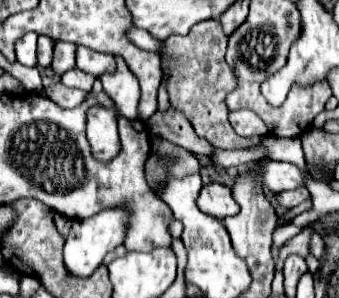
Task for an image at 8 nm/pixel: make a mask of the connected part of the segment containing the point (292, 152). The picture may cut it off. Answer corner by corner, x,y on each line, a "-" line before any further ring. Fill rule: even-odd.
267,135
261,145
265,145
269,149
269,159
275,161
289,161
289,163
297,163
301,165
301,169
305,169
305,161
299,159
303,157
303,149
301,149
301,141
299,137
291,137
291,139
281,139
275,135

